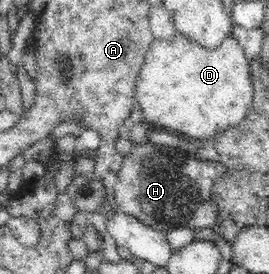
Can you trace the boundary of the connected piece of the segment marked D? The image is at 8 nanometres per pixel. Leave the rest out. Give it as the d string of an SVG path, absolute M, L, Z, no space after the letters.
M176 33L170 40L154 39L146 53L142 68L136 79L135 98L143 112L143 120L159 130L171 131L187 141L208 140L218 132L234 128L252 108L253 86L250 61L233 35L224 38L218 48L204 48Z

